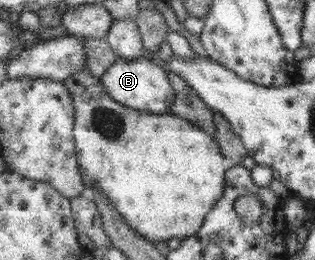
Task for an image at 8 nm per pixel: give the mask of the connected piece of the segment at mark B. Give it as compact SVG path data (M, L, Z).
M140 56L131 60L120 57L114 65L101 77L108 93L124 107L136 108L154 114L168 113L174 105L175 90L166 78L167 73L159 65L152 63L148 56Z

